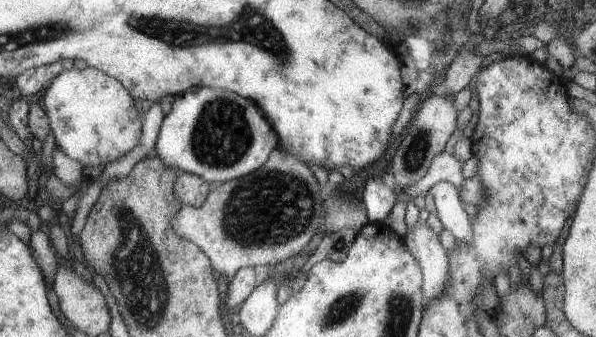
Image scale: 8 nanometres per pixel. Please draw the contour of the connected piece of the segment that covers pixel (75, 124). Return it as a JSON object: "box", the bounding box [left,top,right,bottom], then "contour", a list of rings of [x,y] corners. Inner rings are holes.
{"box":[43,66,142,167],"contour":[[[88,66],[84,70],[70,68],[59,73],[43,98],[55,145],[83,167],[105,167],[132,152],[142,137],[140,115],[132,94],[122,82],[102,70]]]}

